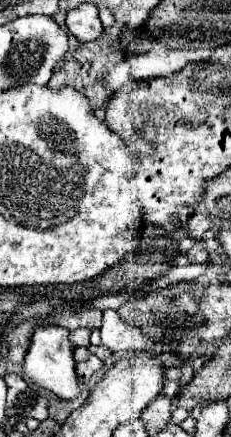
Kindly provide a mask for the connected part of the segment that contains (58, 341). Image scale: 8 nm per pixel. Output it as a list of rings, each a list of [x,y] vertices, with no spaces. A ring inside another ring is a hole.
[[[60,326],[38,328],[32,336],[28,356],[22,364],[22,376],[26,376],[26,380],[30,380],[50,392],[56,392],[56,396],[62,400],[74,400],[80,394],[76,362],[74,362],[74,346],[68,336],[70,336],[70,330],[60,328]]]

